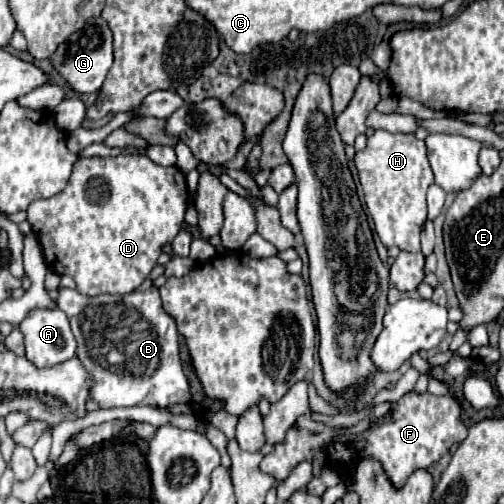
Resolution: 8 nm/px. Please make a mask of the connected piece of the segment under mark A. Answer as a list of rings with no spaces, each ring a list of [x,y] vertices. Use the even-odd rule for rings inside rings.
[[[32,310],[20,324],[24,334],[26,358],[36,366],[54,366],[62,360],[74,358],[76,340],[68,318],[62,310]]]

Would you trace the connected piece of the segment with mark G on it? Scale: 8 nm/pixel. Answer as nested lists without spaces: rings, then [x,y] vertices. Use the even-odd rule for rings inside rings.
[[[100,16],[86,20],[82,30],[72,34],[68,38],[68,42],[58,46],[58,50],[52,54],[52,62],[54,62],[56,70],[66,78],[66,82],[76,92],[88,94],[88,92],[100,90],[100,86],[104,84],[106,74],[114,62],[114,38],[112,38],[110,26],[106,26],[106,20]]]

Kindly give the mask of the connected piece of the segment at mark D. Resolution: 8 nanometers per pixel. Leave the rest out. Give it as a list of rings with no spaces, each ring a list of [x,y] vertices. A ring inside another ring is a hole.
[[[120,154],[106,158],[78,158],[72,176],[62,194],[32,202],[28,208],[28,222],[38,236],[44,260],[56,274],[68,274],[76,280],[80,294],[128,294],[136,290],[162,254],[162,244],[172,242],[180,232],[184,212],[188,206],[186,178],[176,168],[154,164],[144,154]]]

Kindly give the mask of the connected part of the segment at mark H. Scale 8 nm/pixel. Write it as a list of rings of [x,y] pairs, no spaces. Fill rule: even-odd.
[[[376,130],[368,138],[366,148],[356,152],[354,166],[358,170],[364,200],[382,244],[386,248],[398,246],[406,252],[420,252],[420,230],[426,222],[426,190],[434,182],[424,142],[414,134]]]

